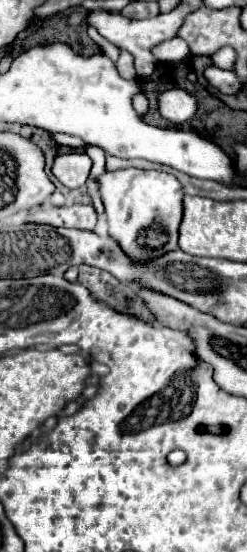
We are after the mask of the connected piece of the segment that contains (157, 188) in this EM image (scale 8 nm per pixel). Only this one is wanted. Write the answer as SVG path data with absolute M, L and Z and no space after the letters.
M117 169L103 173L97 181L105 205L109 235L121 243L131 259L145 261L179 249L177 229L183 217L183 185L175 175L143 169Z

